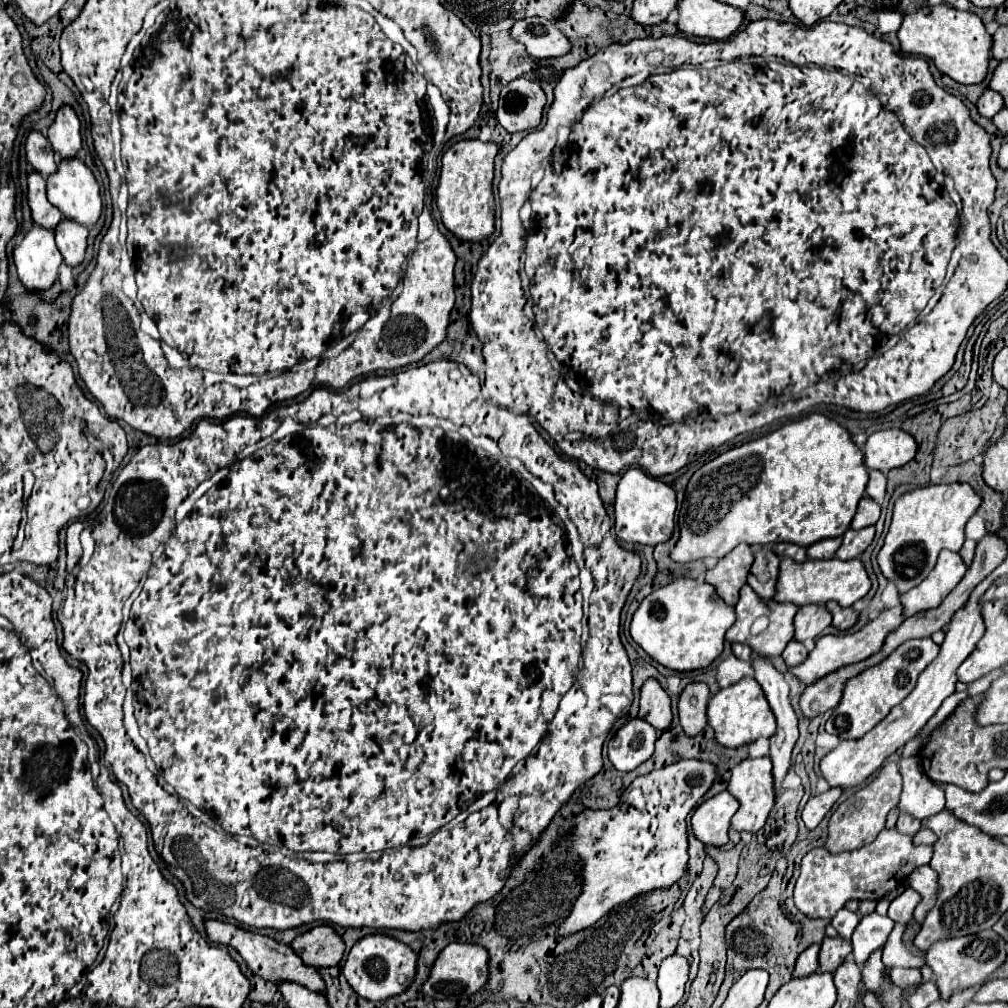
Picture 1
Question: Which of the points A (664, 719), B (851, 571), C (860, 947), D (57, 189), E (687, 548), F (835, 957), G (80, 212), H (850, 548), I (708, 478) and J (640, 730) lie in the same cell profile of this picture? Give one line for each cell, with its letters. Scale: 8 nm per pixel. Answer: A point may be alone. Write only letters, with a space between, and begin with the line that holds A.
A
B
C
D G
E I
F
H
J

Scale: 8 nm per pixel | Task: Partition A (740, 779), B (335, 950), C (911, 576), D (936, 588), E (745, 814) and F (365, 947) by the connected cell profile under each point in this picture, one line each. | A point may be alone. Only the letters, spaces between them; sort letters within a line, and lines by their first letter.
A E
B
C
D
F

